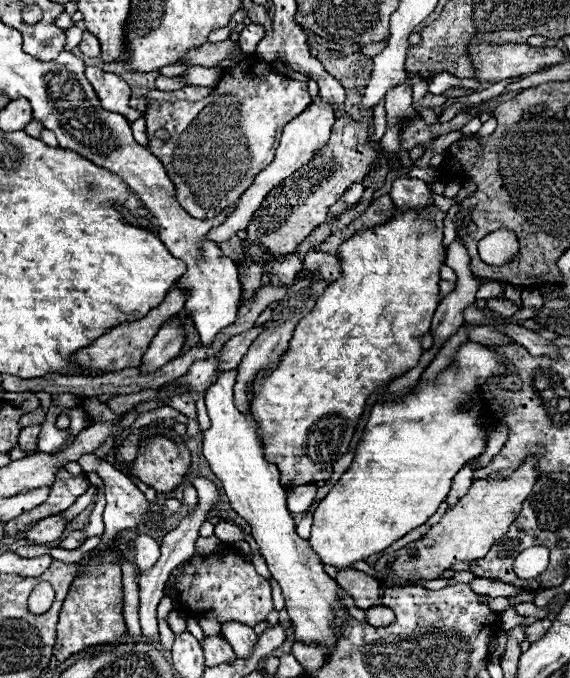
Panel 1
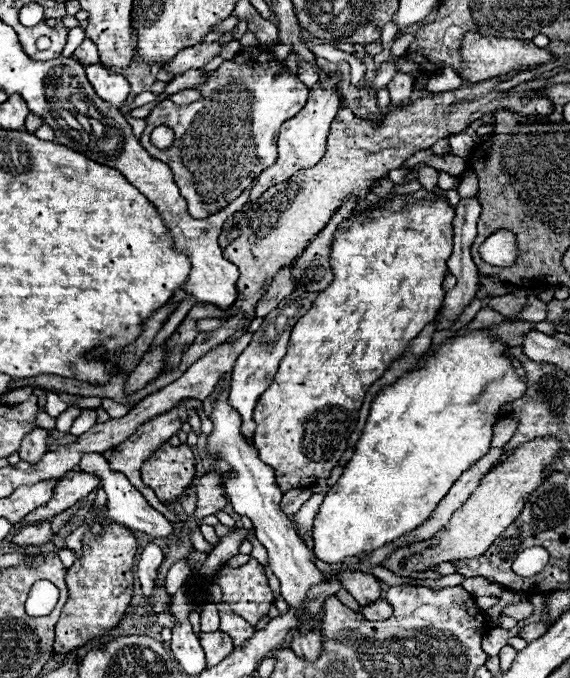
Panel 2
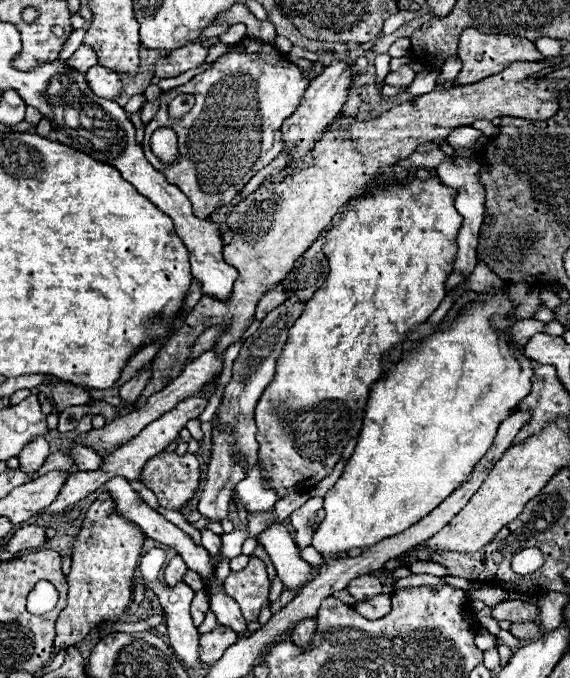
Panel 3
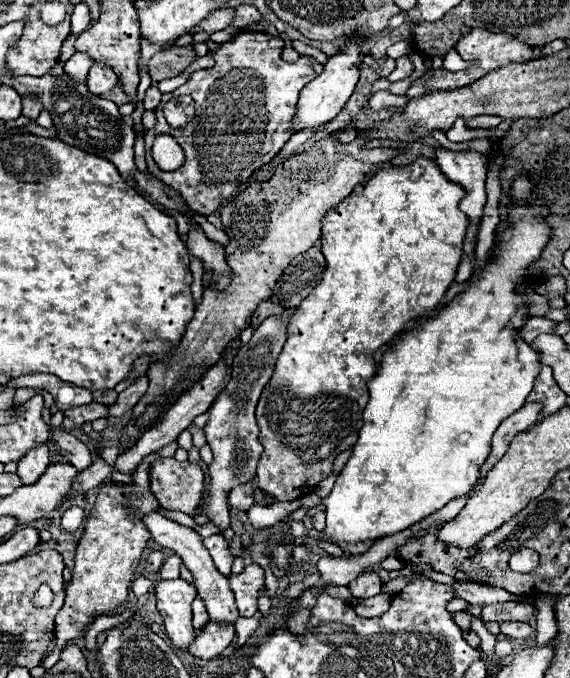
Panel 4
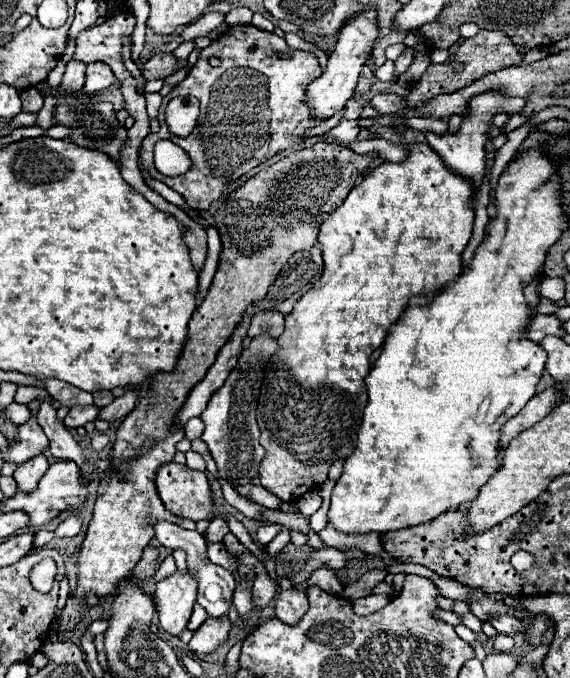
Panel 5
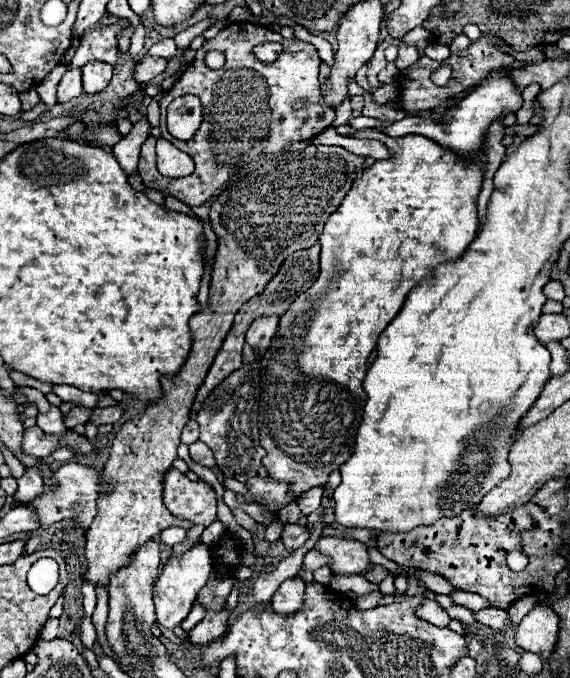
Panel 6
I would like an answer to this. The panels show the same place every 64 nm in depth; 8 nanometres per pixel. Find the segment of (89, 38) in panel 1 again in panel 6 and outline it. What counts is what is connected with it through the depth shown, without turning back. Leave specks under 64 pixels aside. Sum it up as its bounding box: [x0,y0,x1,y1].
[58,70,82,104]

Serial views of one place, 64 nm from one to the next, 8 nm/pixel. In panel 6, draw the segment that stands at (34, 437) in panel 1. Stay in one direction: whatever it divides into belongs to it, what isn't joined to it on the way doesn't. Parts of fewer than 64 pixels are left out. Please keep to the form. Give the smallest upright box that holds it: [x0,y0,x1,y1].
[14,466,44,504]

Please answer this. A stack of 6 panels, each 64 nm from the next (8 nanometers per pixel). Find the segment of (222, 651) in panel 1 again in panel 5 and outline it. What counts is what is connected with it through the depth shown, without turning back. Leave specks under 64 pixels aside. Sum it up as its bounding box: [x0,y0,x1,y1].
[188,616,230,654]

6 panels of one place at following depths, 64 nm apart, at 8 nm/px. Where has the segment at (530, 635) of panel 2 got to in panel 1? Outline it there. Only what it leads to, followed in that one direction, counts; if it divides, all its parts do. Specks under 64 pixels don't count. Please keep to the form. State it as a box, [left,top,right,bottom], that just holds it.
[524,620,550,642]

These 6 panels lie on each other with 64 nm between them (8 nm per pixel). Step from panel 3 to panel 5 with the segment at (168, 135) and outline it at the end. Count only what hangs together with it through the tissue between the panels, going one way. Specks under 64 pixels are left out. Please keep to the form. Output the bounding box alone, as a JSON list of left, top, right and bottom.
[154,140,192,176]

